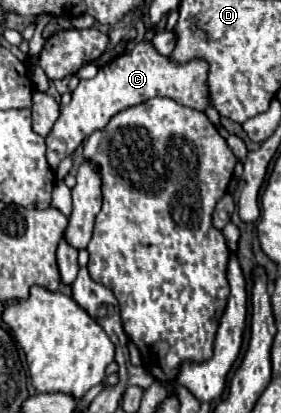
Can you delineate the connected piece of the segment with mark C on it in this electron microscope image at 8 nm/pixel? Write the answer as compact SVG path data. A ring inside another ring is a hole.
M139 42L131 52L121 54L107 66L99 68L97 76L91 80L79 80L79 86L71 92L69 106L61 108L61 116L57 118L55 126L51 128L51 134L45 136L47 152L45 158L51 168L57 168L57 164L71 156L75 148L95 130L103 130L111 116L117 112L143 104L149 98L161 96L171 98L177 104L189 106L193 110L205 110L209 106L209 90L207 90L207 74L209 64L203 60L191 60L187 64L175 64L171 58L159 54L153 46L153 42Z

